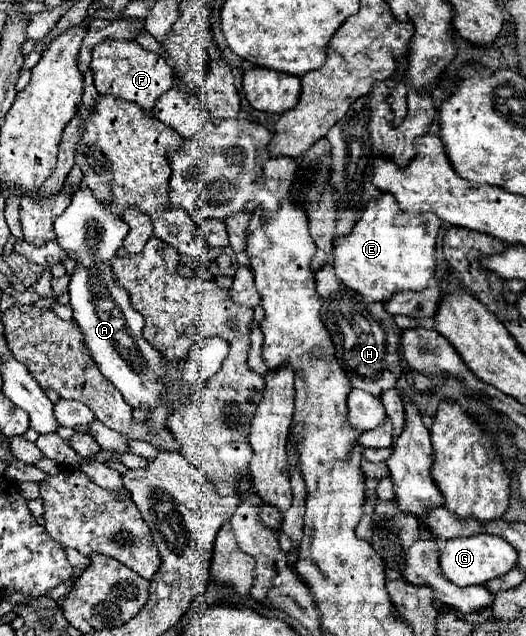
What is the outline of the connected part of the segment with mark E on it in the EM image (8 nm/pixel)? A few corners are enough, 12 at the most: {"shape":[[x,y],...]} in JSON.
{"shape":[[391,192],[335,240],[335,274],[367,302],[425,290],[441,220]]}

